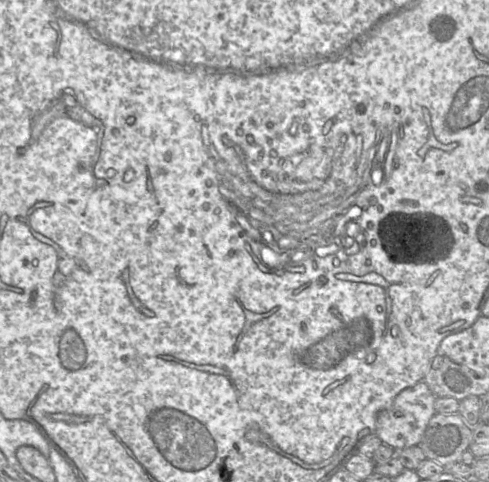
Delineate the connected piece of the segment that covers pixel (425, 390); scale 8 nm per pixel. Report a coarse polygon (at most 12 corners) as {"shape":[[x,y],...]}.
{"shape":[[424,381],[402,390],[376,418],[394,449],[418,445],[436,396]]}

